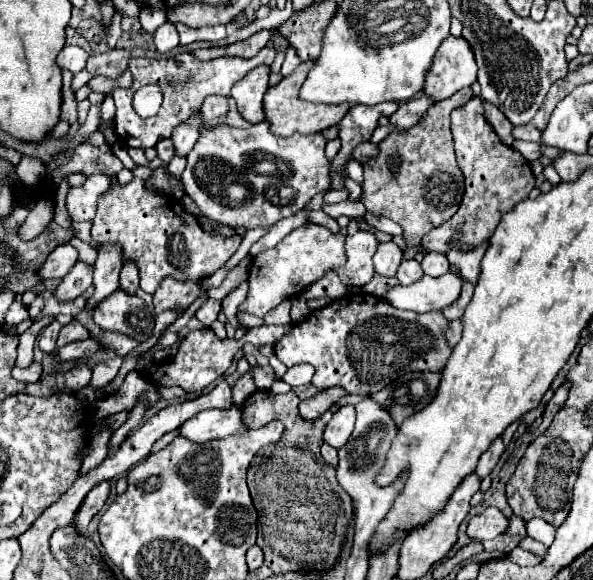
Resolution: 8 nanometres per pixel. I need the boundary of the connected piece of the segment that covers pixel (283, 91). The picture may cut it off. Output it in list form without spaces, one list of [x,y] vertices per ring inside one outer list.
[[[306,61],[300,63],[292,75],[284,77],[278,85],[270,87],[268,93],[264,95],[264,113],[266,113],[266,121],[270,121],[272,125],[272,133],[276,135],[292,135],[292,133],[320,133],[332,125],[338,125],[340,119],[348,113],[350,103],[344,105],[324,105],[324,103],[308,103],[304,99],[298,97],[298,91],[308,75],[308,71],[312,69],[314,61]]]

